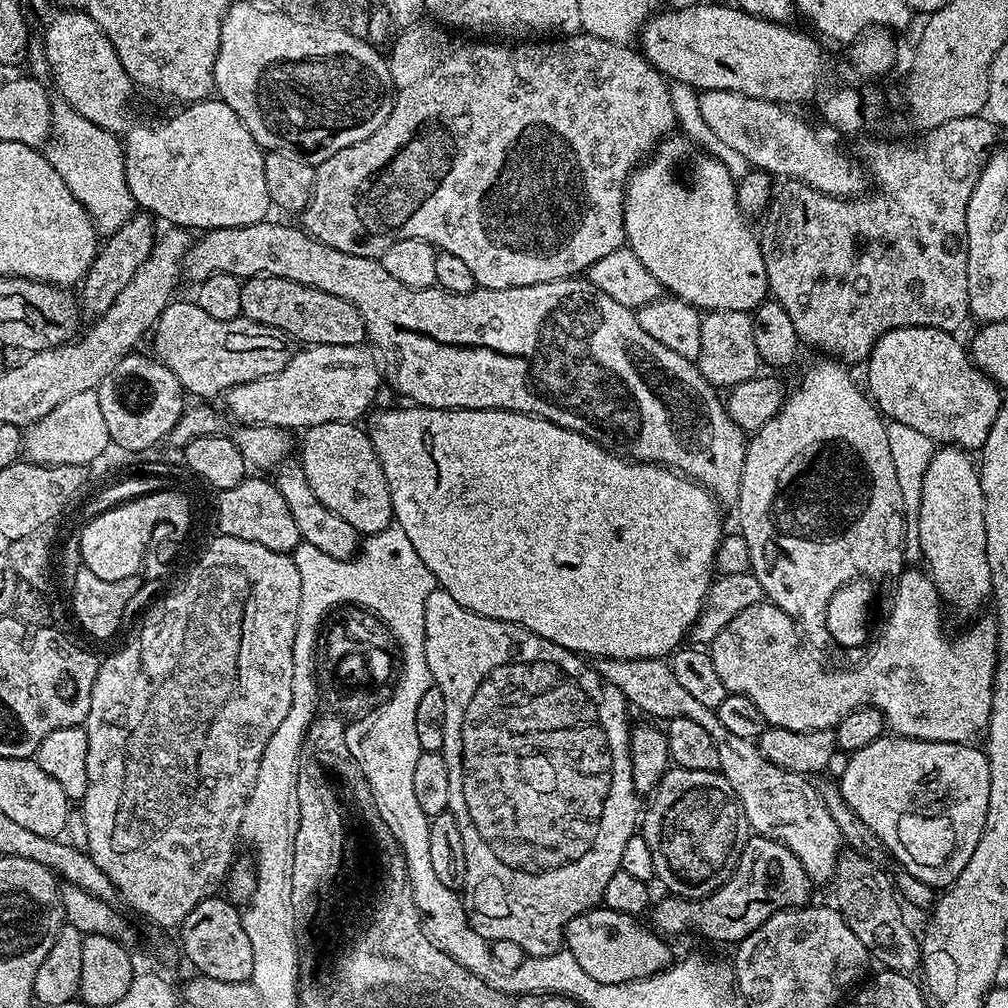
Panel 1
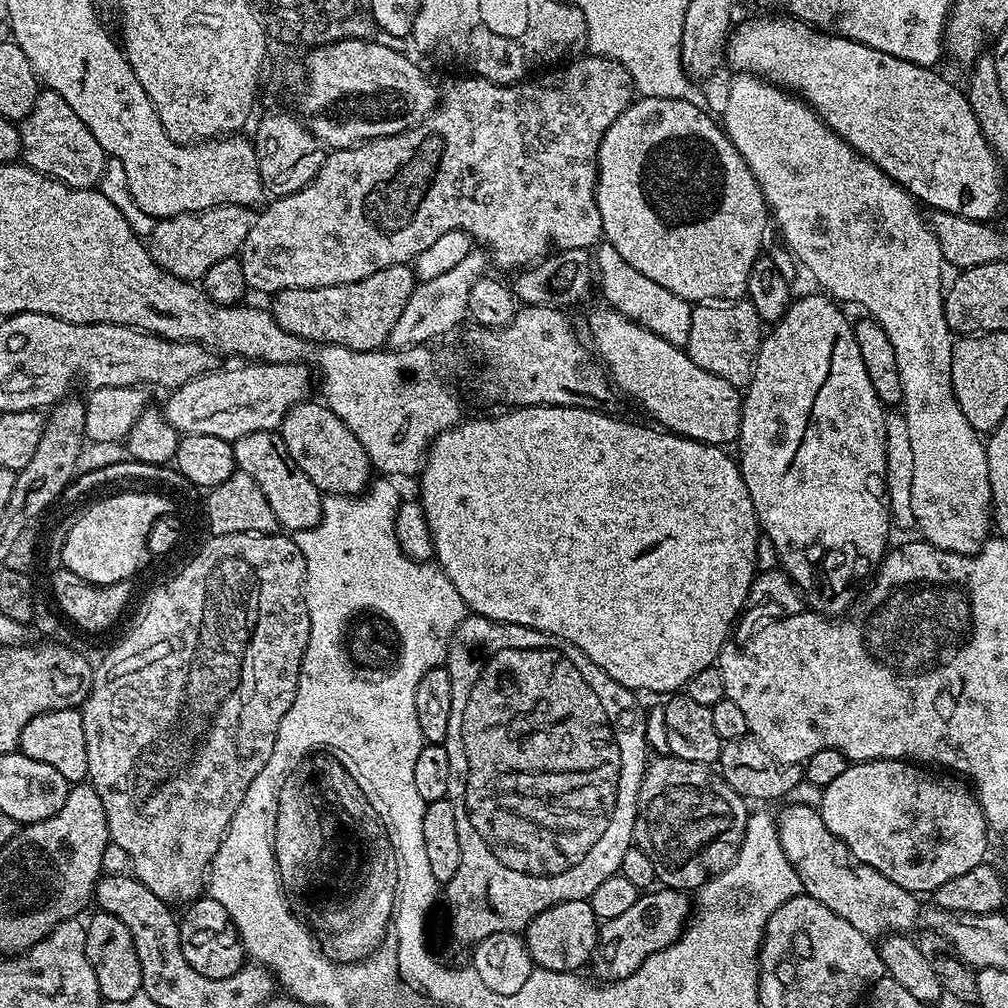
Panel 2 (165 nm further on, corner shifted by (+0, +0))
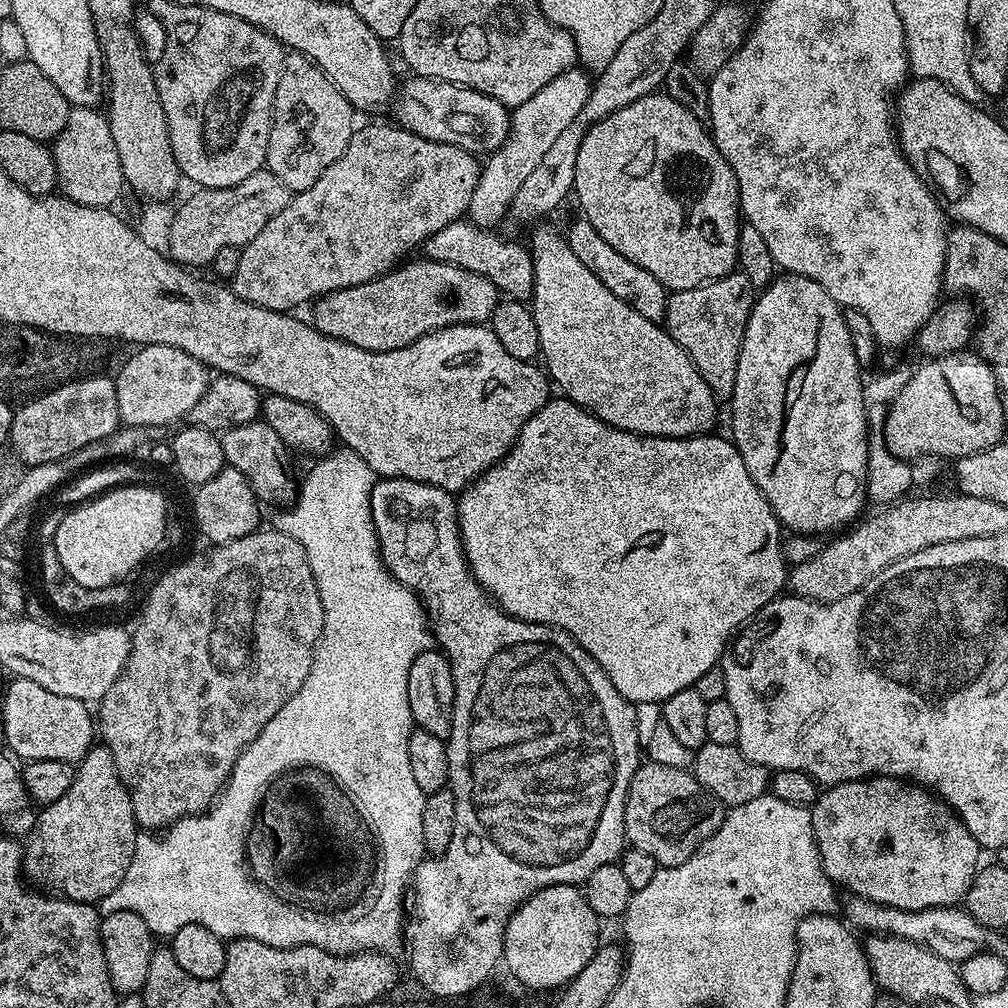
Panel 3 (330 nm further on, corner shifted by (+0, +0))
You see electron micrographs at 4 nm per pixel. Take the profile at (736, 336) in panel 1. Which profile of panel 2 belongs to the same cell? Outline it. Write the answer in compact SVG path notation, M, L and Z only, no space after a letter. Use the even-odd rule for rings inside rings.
M747 298L735 302L700 302L693 307L690 318L690 338L686 345L688 357L702 370L726 378L738 389L743 389L752 379L752 366L762 339L762 321L758 310Z

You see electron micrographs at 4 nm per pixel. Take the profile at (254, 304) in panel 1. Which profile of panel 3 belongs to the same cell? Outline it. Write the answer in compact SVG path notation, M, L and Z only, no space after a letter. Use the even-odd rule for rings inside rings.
M427 258L419 259L413 264L401 263L377 280L329 292L328 295L319 297L311 305L312 327L350 346L358 346L362 350L371 352L385 352L410 346L410 342L431 332L437 332L440 328L449 328L451 324L482 324L491 321L492 315L502 303L502 293L490 278L474 274L470 270L462 270L453 264L443 264Z

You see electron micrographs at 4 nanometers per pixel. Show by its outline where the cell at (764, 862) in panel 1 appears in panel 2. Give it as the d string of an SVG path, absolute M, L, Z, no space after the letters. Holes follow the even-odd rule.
M657 887L645 891L619 918L603 921L596 933L596 949L592 951L590 969L597 981L611 982L630 978L650 954L666 950L681 936L690 920L694 904L689 893L675 888Z

